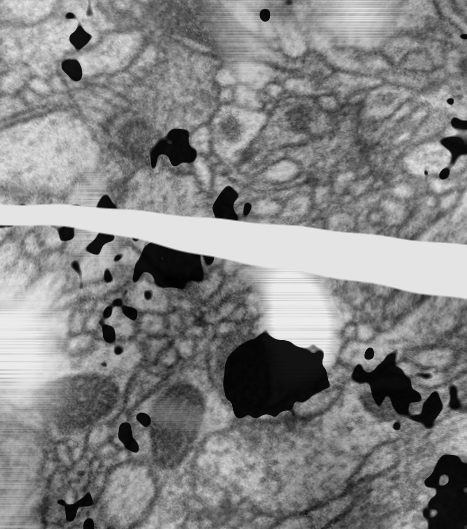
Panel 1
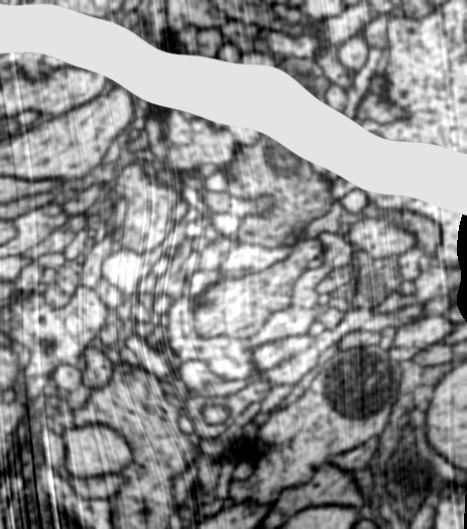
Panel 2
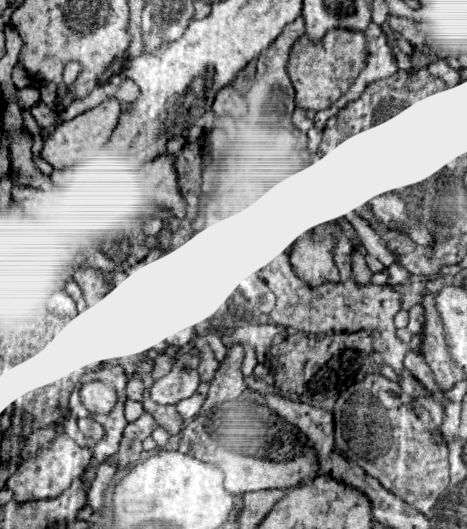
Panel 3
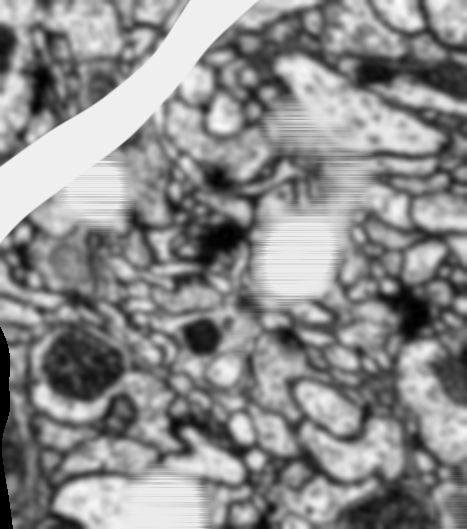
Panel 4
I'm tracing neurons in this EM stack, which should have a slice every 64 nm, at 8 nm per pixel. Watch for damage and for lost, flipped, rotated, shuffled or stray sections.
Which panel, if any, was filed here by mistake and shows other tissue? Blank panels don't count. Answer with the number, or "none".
3

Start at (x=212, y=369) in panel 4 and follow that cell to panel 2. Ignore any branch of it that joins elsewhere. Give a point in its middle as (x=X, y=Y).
(x=215, y=415)

